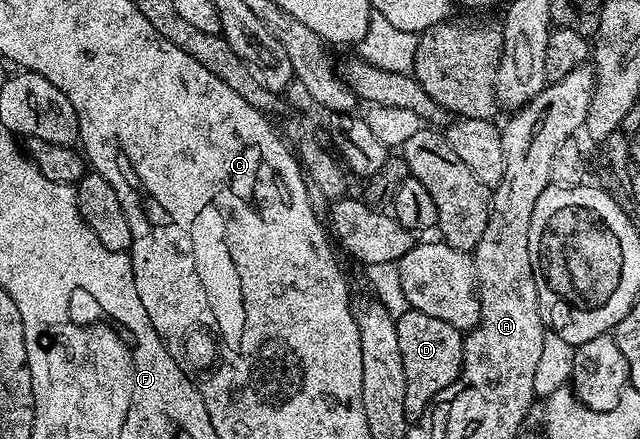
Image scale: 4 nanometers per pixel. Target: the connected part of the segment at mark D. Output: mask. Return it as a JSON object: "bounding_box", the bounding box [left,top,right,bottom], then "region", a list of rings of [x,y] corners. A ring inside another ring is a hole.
{"bounding_box":[397,309,463,417],"region":[[[407,309],[397,316],[398,340],[400,341],[400,357],[404,359],[404,413],[408,417],[417,417],[424,409],[456,377],[462,368],[463,332],[457,331],[448,321],[440,321],[440,317],[428,317],[428,313],[420,313]]]}

